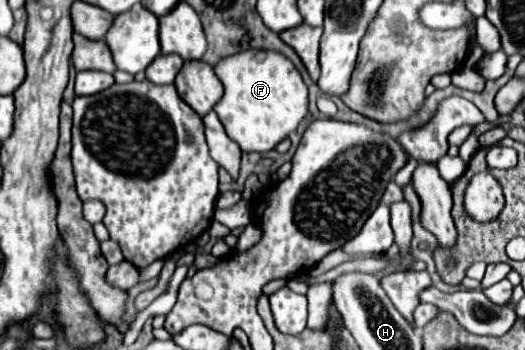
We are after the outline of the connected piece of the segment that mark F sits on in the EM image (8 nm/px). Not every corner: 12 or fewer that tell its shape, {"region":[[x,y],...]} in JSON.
{"region":[[219,60],[215,112],[243,152],[273,150],[307,114],[291,60]]}

